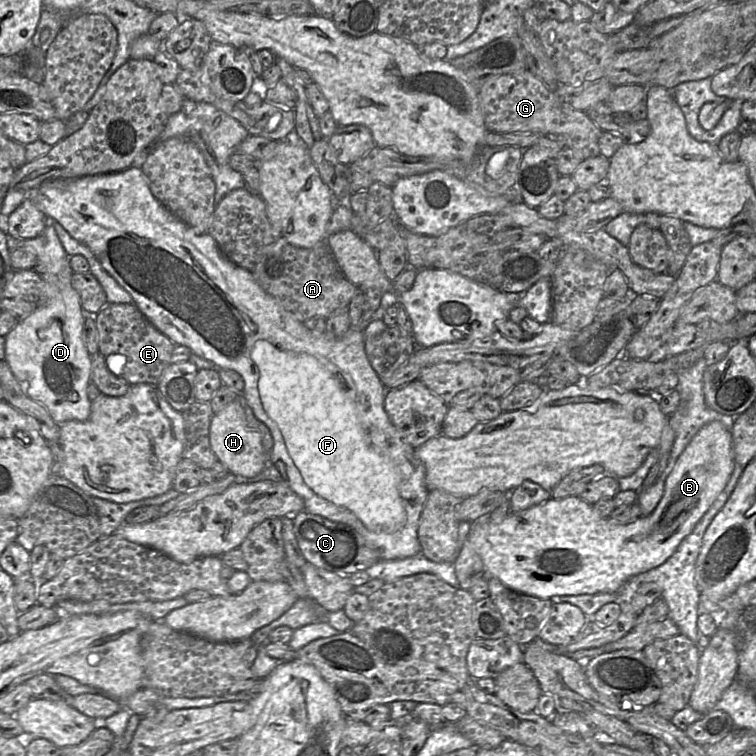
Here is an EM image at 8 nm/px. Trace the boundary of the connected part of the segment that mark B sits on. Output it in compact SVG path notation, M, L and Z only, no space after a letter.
M711 421L701 427L701 429L694 435L685 450L679 456L672 472L665 481L665 491L662 499L653 513L649 516L640 517L628 524L620 524L609 518L601 517L595 511L593 505L581 499L579 495L568 496L561 499L551 497L545 502L534 505L523 511L510 513L500 523L492 522L489 518L489 514L487 516L482 516L474 522L471 522L468 538L481 557L488 575L498 578L505 586L515 592L529 596L535 596L540 599L551 599L553 596L557 595L567 596L580 594L615 593L625 584L628 579L660 566L676 551L683 539L692 532L696 524L700 521L700 519L707 512L719 494L723 491L733 472L734 466L735 462L732 432L728 430L722 422Z

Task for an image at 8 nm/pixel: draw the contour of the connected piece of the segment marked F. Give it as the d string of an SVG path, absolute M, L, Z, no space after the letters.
M132 166L118 172L88 175L75 179L46 180L32 190L28 196L49 219L58 222L73 238L89 247L106 272L130 294L135 306L154 328L167 336L175 345L186 346L193 354L210 361L215 369L231 369L242 376L244 380L242 396L256 419L267 426L273 438L273 448L268 456L268 463L276 464L285 483L303 499L303 511L352 527L364 538L367 546L379 552L381 560L403 559L421 553L418 527L429 493L426 485L426 470L415 455L415 449L393 425L384 409L387 389L366 356L363 331L351 328L344 336L335 338L327 332L319 333L308 329L302 320L286 310L276 298L262 289L251 271L228 259L208 232L193 230L167 209L152 194L141 168Z

